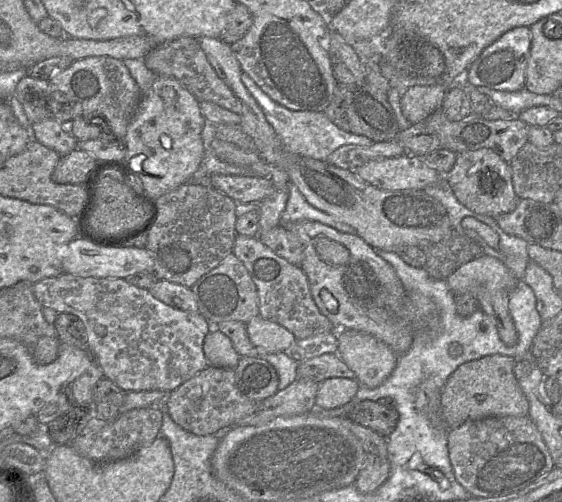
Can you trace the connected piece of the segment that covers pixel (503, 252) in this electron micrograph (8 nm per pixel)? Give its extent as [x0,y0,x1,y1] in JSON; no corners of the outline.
[463,222,530,281]

